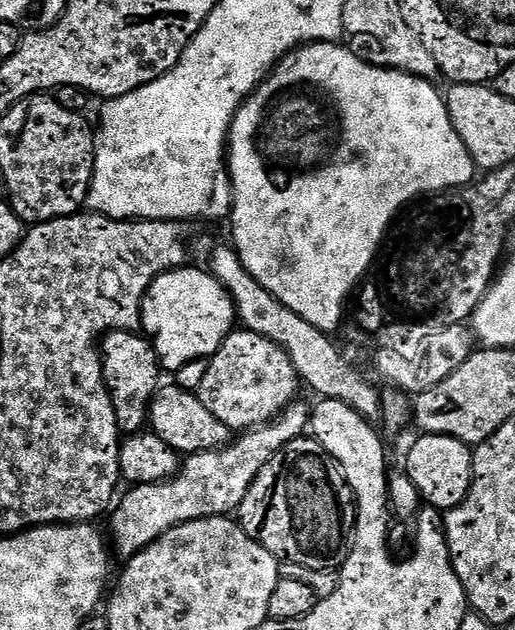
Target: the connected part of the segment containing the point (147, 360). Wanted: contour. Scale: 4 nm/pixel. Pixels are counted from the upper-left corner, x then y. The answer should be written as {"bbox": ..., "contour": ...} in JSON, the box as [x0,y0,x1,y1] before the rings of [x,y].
{"bbox":[99,330,163,436],"contour":[[[111,330],[100,339],[99,345],[105,387],[115,408],[117,429],[125,436],[144,431],[149,420],[149,406],[163,382],[161,362],[157,358],[153,343],[141,332]]]}

